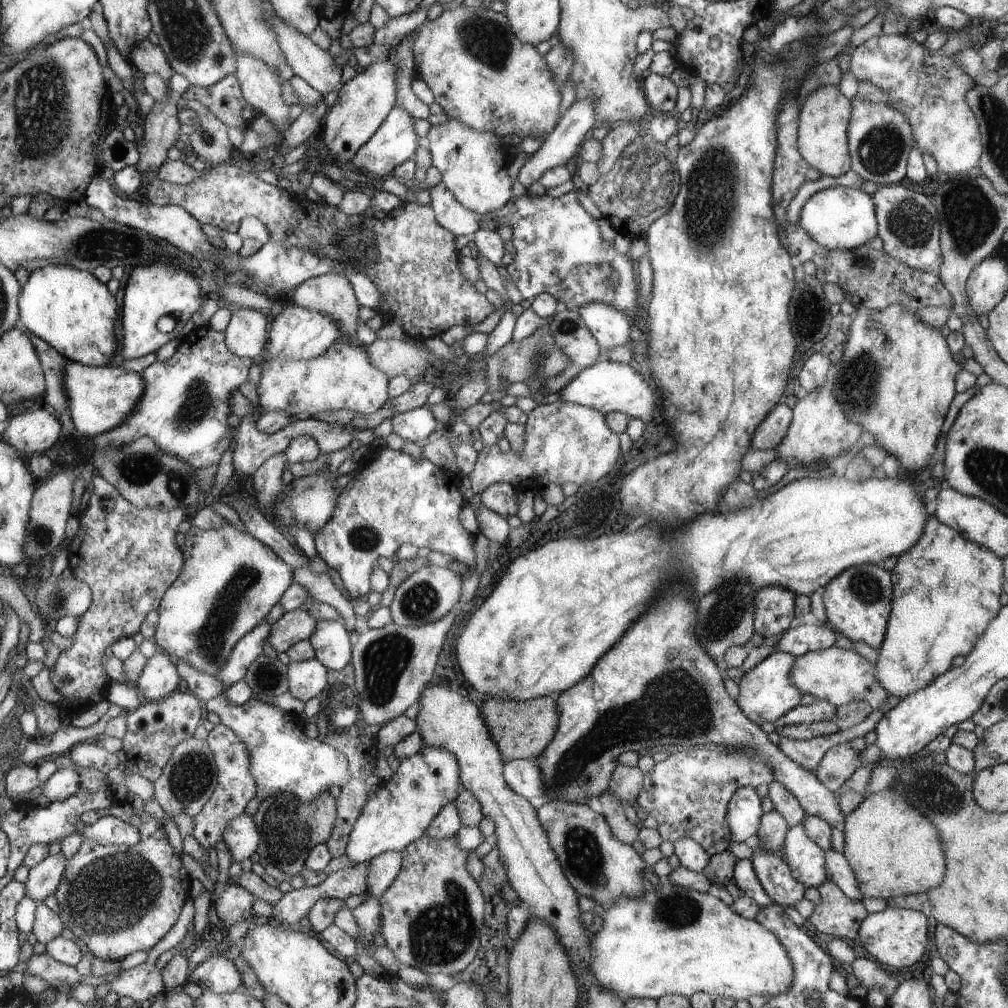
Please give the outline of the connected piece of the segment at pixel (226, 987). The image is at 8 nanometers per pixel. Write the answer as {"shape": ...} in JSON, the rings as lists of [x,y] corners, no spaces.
{"shape":[[[221,954],[206,958],[194,969],[190,978],[204,991],[213,993],[231,993],[243,988],[241,974],[234,961]]]}

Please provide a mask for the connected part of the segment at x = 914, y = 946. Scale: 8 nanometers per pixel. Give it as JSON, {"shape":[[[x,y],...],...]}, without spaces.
{"shape":[[[886,907],[877,913],[870,913],[860,924],[857,934],[860,945],[866,948],[868,954],[890,968],[904,968],[916,964],[928,944],[928,918],[923,912],[912,909]]]}

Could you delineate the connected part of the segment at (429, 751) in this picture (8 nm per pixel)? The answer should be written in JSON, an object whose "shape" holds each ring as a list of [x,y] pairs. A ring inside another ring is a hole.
{"shape":[[[424,745],[418,754],[400,761],[392,779],[368,798],[350,832],[345,855],[356,864],[367,863],[386,851],[404,850],[424,835],[436,815],[463,791],[459,761],[448,749]]]}

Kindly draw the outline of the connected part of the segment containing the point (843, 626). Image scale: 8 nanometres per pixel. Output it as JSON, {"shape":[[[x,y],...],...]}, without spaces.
{"shape":[[[874,564],[850,567],[842,574],[836,575],[823,591],[826,624],[852,642],[865,642],[870,647],[880,650],[880,644],[885,639],[886,620],[890,620],[891,606],[894,603],[890,571],[882,565]]]}

